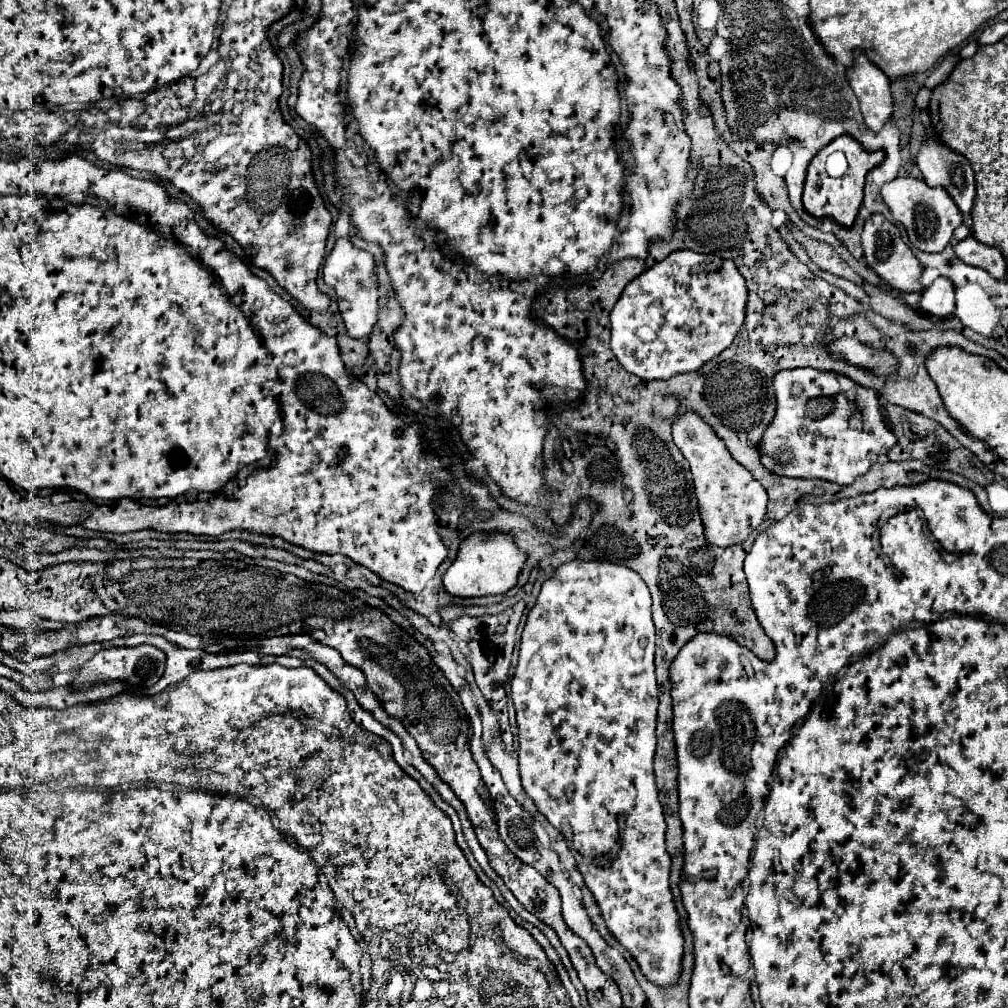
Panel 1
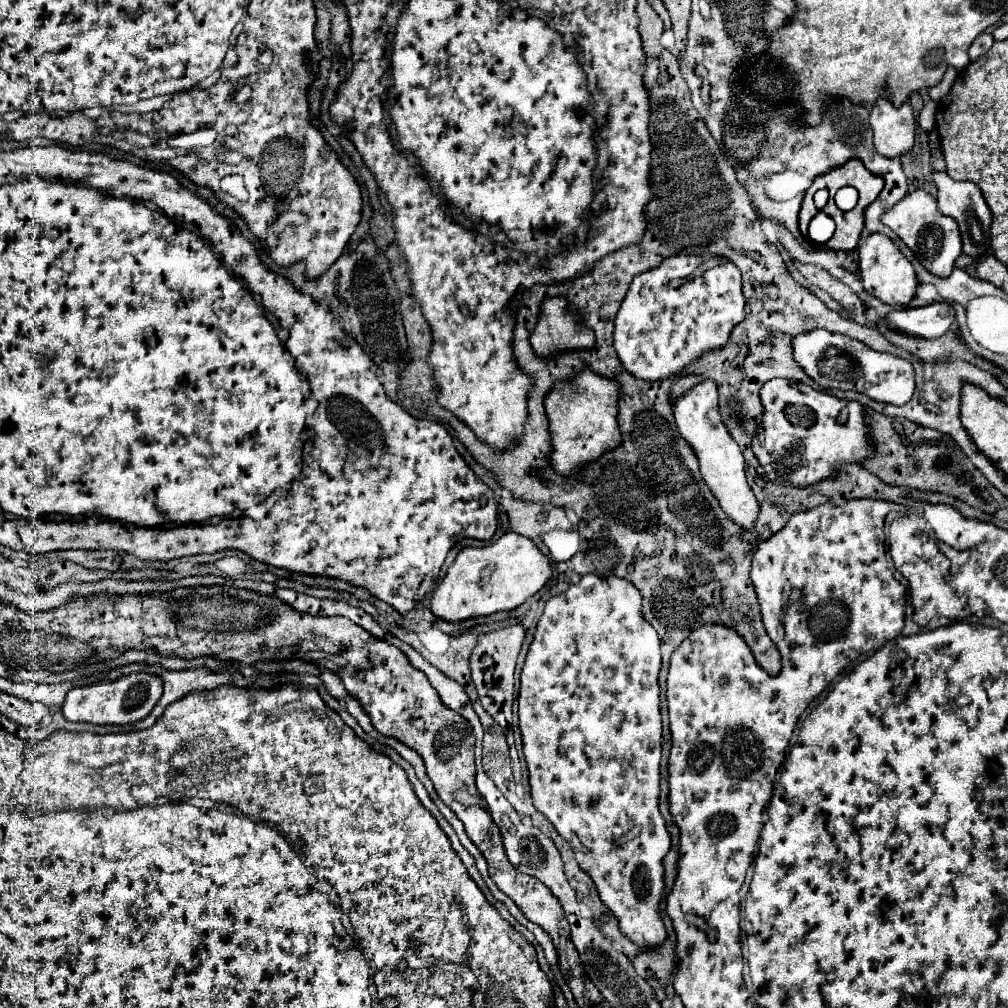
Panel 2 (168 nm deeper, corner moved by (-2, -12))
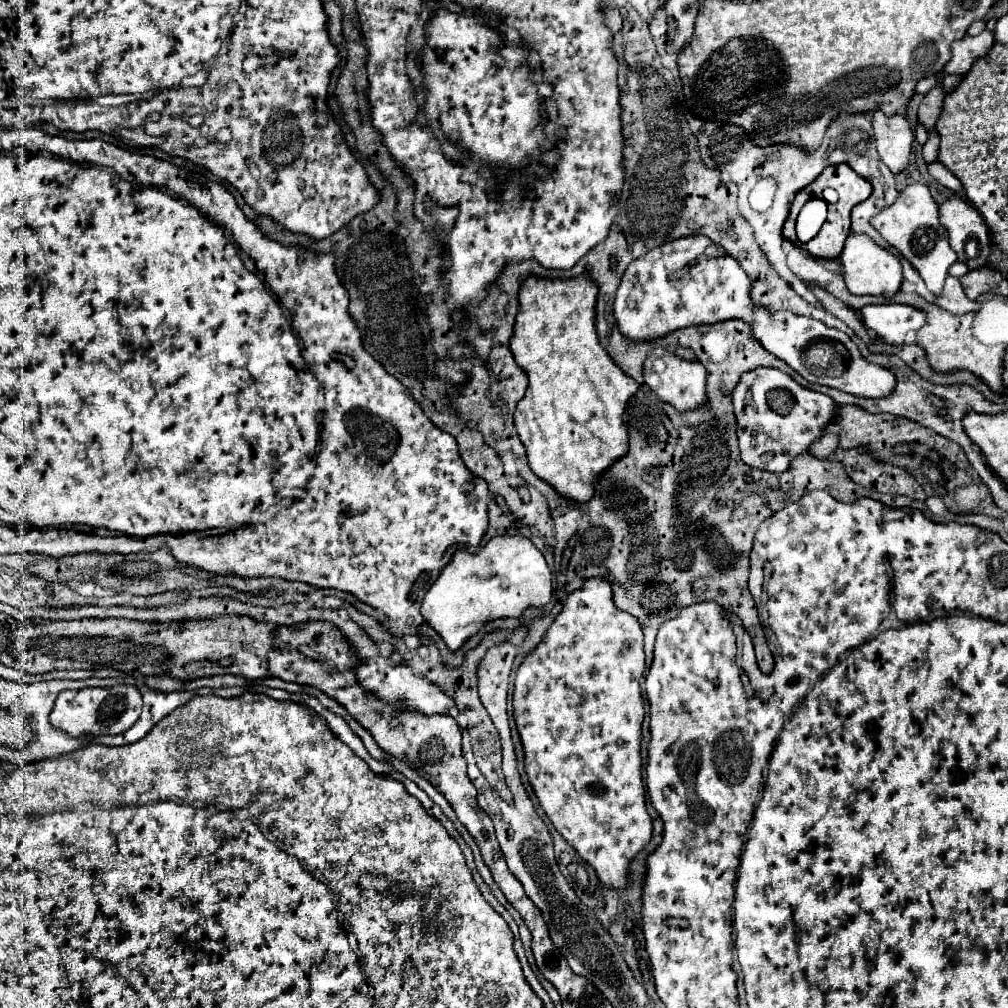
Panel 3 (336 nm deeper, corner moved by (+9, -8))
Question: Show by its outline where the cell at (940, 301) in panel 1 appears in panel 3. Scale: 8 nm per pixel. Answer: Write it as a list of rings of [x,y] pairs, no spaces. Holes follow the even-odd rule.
[[[904,304],[864,306],[860,314],[866,328],[874,330],[888,344],[902,344],[910,330],[920,330],[926,324],[926,312]]]

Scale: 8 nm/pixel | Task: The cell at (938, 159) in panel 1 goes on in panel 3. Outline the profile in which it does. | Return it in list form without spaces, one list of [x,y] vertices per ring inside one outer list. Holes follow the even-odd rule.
[[[950,192],[940,204],[940,222],[950,234],[950,246],[970,270],[982,268],[988,262],[992,244],[990,232],[982,214],[962,196]]]

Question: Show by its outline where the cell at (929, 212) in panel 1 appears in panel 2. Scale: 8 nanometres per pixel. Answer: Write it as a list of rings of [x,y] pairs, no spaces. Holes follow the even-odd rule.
[[[915,190],[907,194],[897,208],[891,208],[881,216],[883,224],[889,226],[915,254],[915,258],[927,268],[931,274],[939,278],[947,278],[953,272],[955,260],[961,256],[961,236],[955,220],[949,220],[949,216],[943,216],[937,208],[937,200],[927,194],[925,190]]]

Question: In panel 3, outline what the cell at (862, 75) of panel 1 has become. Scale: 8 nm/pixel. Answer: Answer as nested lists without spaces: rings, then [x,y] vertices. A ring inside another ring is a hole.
[[[882,110],[872,114],[874,140],[880,160],[896,174],[902,172],[910,160],[914,134],[904,114],[886,116]]]

